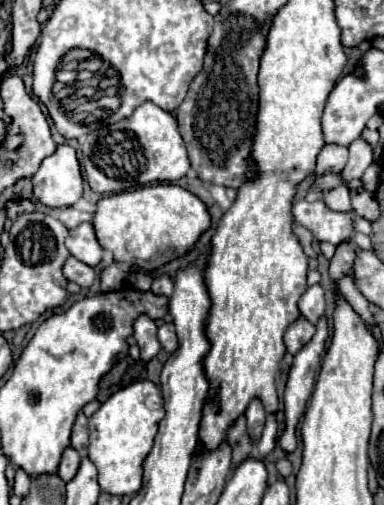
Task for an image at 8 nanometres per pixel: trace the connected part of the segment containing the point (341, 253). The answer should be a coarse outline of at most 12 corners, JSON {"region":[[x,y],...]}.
{"region":[[340,244],[330,262],[332,280],[352,274],[354,244]]}

